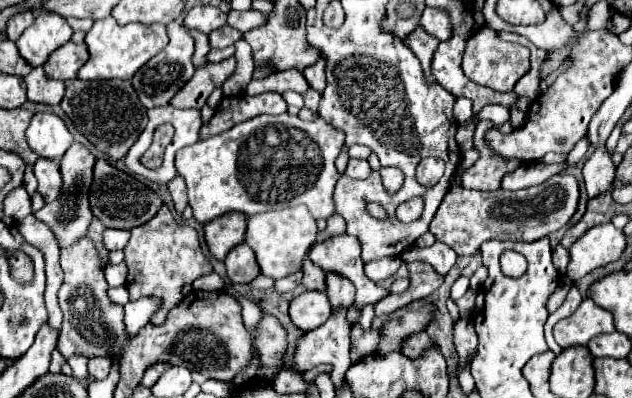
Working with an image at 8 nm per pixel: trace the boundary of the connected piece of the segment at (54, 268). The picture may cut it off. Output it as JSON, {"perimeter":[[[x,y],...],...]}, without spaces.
{"perimeter":[[[32,213],[28,217],[24,217],[22,221],[18,221],[18,231],[30,245],[40,249],[42,255],[44,255],[46,277],[48,277],[46,293],[44,293],[46,309],[48,309],[48,315],[50,315],[50,325],[60,329],[62,311],[60,311],[56,293],[62,285],[62,269],[60,269],[60,249],[56,245],[54,233],[44,223],[40,223]]]}

